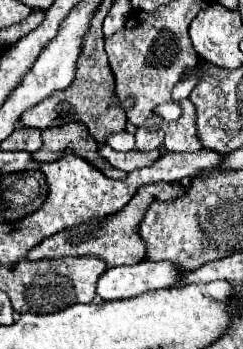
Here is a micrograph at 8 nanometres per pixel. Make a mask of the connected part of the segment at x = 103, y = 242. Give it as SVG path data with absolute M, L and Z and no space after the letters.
M157 182L157 184L141 186L137 194L131 198L131 202L117 214L111 214L105 218L93 218L89 222L65 228L45 238L35 250L29 252L29 258L37 260L37 258L63 258L63 256L97 256L103 262L107 262L109 268L123 266L123 264L137 264L145 258L145 242L139 236L139 224L141 224L141 218L145 216L145 210L155 200L175 200L181 194L185 194L185 190L179 184Z

